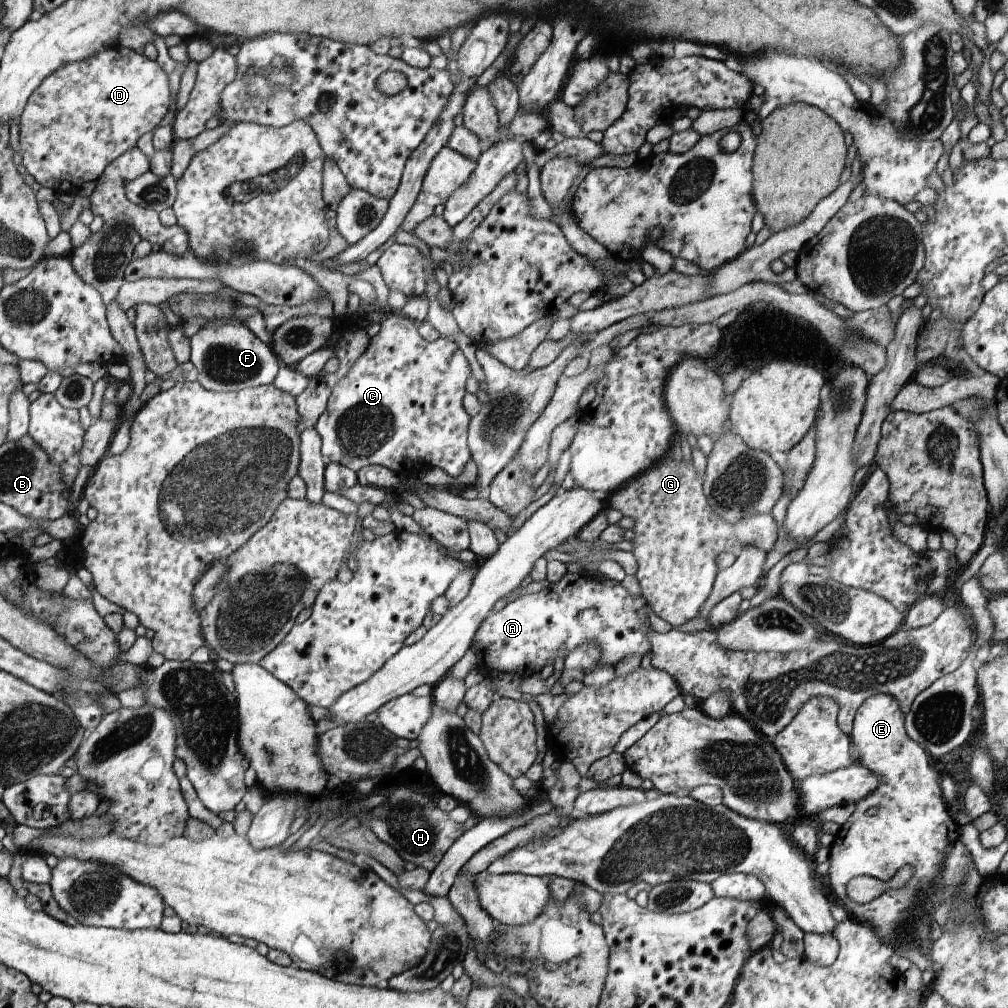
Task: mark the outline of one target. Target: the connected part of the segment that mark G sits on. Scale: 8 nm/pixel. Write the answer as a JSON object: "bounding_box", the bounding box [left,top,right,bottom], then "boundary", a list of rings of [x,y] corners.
{"bounding_box":[606,458,778,627],"boundary":[[[670,458],[610,494],[606,508],[618,509],[636,521],[631,552],[637,558],[635,575],[641,596],[658,618],[673,627],[698,614],[713,592],[726,552],[738,553],[744,545],[758,545],[768,553],[778,534],[771,514],[751,516],[735,526],[723,522],[704,493],[704,478],[700,480],[694,466],[686,462],[676,464]]]}

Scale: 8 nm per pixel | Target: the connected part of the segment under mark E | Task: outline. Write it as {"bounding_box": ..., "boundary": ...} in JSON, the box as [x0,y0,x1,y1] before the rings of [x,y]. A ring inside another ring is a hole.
{"bounding_box":[774,693,963,950],"boundary":[[[886,693],[869,696],[856,711],[853,727],[848,735],[838,726],[836,721],[838,712],[839,706],[834,699],[812,697],[802,705],[789,726],[774,737],[774,748],[777,748],[782,755],[782,760],[785,761],[786,768],[793,773],[795,781],[804,780],[810,775],[831,773],[854,764],[861,764],[881,776],[883,781],[879,787],[865,799],[856,802],[856,810],[840,827],[839,833],[834,836],[829,848],[828,880],[830,880],[832,890],[836,892],[839,904],[844,907],[850,920],[870,927],[879,941],[890,946],[892,950],[896,950],[896,946],[905,943],[914,943],[916,946],[917,942],[914,942],[908,925],[917,921],[921,915],[918,900],[922,900],[928,889],[939,880],[947,851],[958,840],[961,840],[963,828],[950,814],[950,808],[941,793],[940,776],[930,767],[927,752],[908,736],[904,726],[905,713],[900,708],[897,699]],[[872,806],[878,808],[876,814],[866,814],[866,810]],[[906,864],[912,864],[915,867],[915,874],[910,885],[883,892],[878,898],[865,905],[854,902],[848,896],[847,886],[854,877],[869,876],[887,881]]]}

